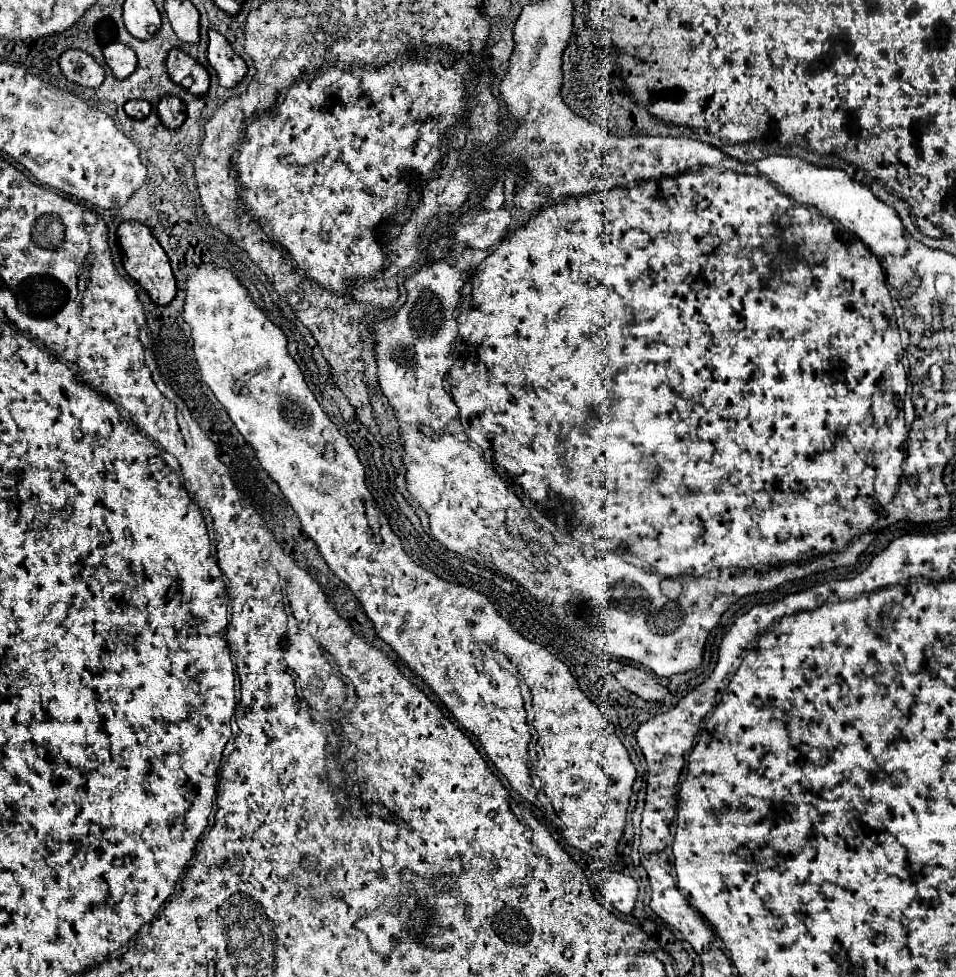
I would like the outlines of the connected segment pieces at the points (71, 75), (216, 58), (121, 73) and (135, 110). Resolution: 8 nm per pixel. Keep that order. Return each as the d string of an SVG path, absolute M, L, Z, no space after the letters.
M69 49L59 57L59 67L63 75L83 87L99 87L105 79L103 67L85 51Z
M209 31L209 49L207 49L207 57L211 67L217 71L219 75L219 83L227 89L235 87L247 73L247 65L245 61L231 49L229 41L217 33L217 31Z
M111 43L103 49L103 55L105 55L105 61L107 65L111 67L113 75L117 79L125 79L129 77L135 67L137 67L137 55L131 47L123 45L123 43Z
M127 101L125 103L125 113L133 119L145 119L151 113L151 103L149 101Z

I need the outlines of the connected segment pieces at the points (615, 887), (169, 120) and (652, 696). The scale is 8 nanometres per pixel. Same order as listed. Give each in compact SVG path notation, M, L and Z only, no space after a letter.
M611 873L605 881L601 881L599 893L615 909L629 915L635 907L639 887L633 877L627 877L623 873Z
M163 97L159 101L159 119L165 127L169 129L179 129L183 125L183 121L187 119L187 111L185 111L185 103L177 97Z
M619 665L613 675L617 677L617 681L629 689L631 693L635 693L637 697L645 699L645 701L651 701L651 703L657 703L657 701L663 701L669 691L665 685L661 685L655 677L651 677L647 671L639 669L639 667L633 667L633 665Z

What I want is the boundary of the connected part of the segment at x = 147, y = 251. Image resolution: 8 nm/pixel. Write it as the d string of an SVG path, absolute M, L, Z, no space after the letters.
M123 221L117 229L117 237L125 251L123 267L129 273L129 277L133 277L147 291L147 295L151 297L153 303L157 303L161 307L169 305L175 297L175 277L173 277L173 271L169 265L169 257L165 255L159 241L153 237L151 229L139 221Z

